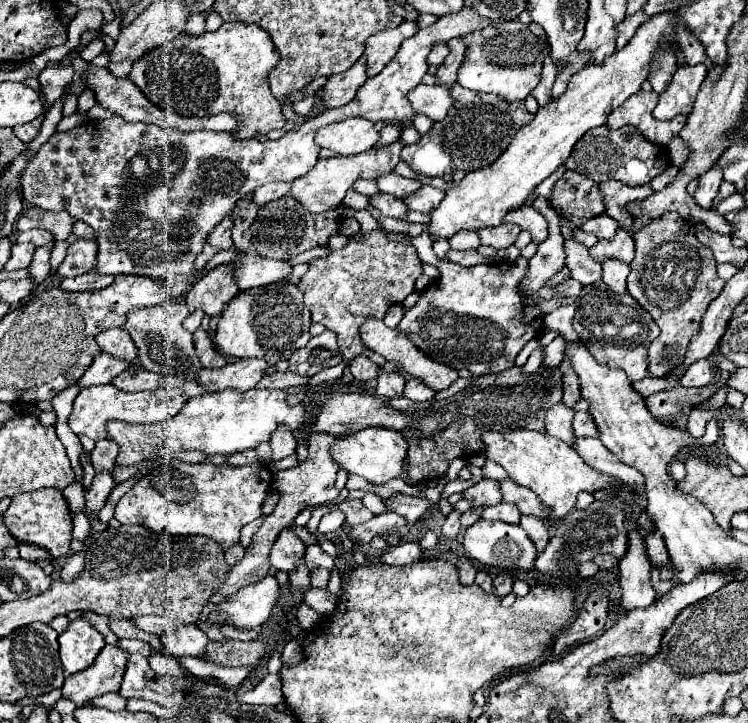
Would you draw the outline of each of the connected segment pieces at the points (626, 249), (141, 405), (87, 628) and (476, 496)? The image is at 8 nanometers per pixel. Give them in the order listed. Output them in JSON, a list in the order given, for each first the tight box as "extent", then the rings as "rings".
[{"extent":[589,226,635,262],"rings":[[[619,226],[617,234],[609,240],[599,240],[593,248],[589,248],[593,258],[601,262],[601,258],[621,258],[623,262],[631,262],[635,256],[635,242],[629,236],[629,230]]]},{"extent":[69,384,187,440],"rings":[[[111,384],[107,386],[93,386],[89,390],[81,390],[79,396],[73,402],[73,412],[69,416],[69,426],[73,428],[75,434],[85,434],[93,440],[97,438],[107,438],[105,434],[105,422],[111,418],[133,422],[133,424],[149,424],[149,422],[163,422],[165,418],[171,418],[183,404],[187,402],[187,396],[181,388],[157,388],[149,392],[121,392],[113,388]]]},{"extent":[59,618,105,676],"rings":[[[77,618],[63,634],[59,634],[59,646],[65,676],[71,676],[93,664],[99,650],[105,646],[105,640],[87,620]]]},{"extent":[465,480,501,506],"rings":[[[481,480],[475,486],[465,490],[465,498],[473,502],[473,506],[493,506],[501,502],[501,486],[495,480]]]}]

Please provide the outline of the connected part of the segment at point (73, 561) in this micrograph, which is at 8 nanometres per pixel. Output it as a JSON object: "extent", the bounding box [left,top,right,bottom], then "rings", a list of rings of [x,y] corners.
{"extent":[61,552,85,582],"rings":[[[85,552],[71,554],[61,570],[61,578],[65,578],[65,582],[71,582],[83,570],[83,560],[85,560]]]}

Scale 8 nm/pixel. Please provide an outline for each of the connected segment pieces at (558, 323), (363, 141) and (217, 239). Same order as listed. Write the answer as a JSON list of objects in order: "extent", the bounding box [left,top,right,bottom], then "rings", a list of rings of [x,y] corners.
[{"extent":[544,303,578,342],"rings":[[[575,303],[557,308],[544,318],[544,328],[547,331],[556,331],[563,335],[566,342],[578,342],[577,332],[572,328],[572,320],[575,315]]]},{"extent":[314,118,379,156],"rings":[[[345,118],[321,127],[314,140],[320,148],[328,148],[341,156],[353,156],[367,152],[379,140],[379,134],[367,118]]]},{"extent":[207,212,235,250],"rings":[[[231,212],[231,214],[227,214],[225,220],[209,234],[207,242],[209,242],[213,248],[217,248],[217,250],[229,250],[229,248],[233,246],[233,242],[231,242],[233,222],[235,222],[235,218],[233,218],[233,212]]]}]

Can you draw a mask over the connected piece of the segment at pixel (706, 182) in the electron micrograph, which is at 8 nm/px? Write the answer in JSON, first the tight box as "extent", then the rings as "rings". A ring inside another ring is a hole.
{"extent":[695,166,723,208],"rings":[[[713,166],[711,170],[707,170],[701,178],[699,178],[699,186],[697,186],[697,192],[695,192],[695,202],[701,206],[701,208],[711,208],[713,206],[713,200],[717,198],[719,194],[719,186],[721,186],[723,178],[721,178],[721,168],[719,166]]]}

